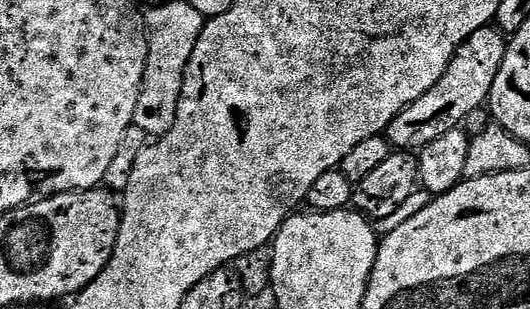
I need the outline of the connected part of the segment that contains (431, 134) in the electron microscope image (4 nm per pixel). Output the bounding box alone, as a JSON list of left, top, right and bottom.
[391,24,506,152]

